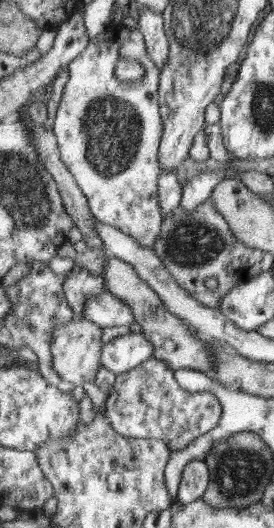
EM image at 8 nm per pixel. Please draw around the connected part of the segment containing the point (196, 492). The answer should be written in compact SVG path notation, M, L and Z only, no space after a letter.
M192 460L183 469L182 483L176 501L181 504L200 500L210 484L210 467L205 460Z

